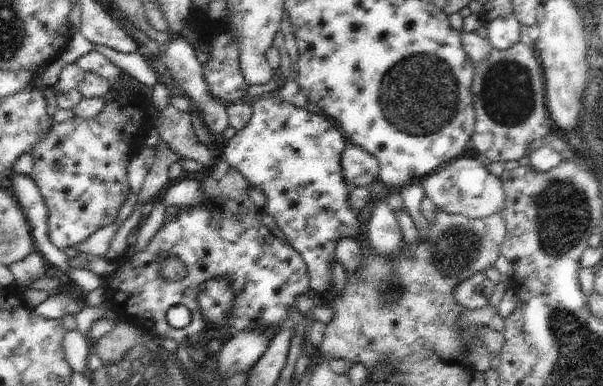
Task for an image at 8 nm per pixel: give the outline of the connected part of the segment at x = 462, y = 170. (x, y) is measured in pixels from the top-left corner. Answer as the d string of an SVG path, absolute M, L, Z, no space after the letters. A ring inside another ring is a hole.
M456 157L448 165L442 165L438 171L422 177L420 187L424 197L432 201L436 211L444 211L448 215L460 215L466 219L484 219L490 215L498 215L504 211L506 197L502 191L500 177L494 177L478 159Z

